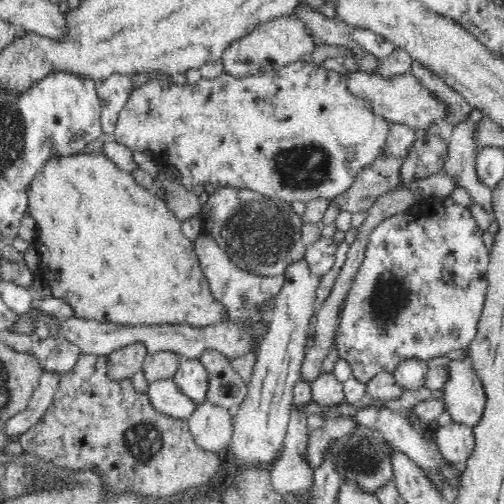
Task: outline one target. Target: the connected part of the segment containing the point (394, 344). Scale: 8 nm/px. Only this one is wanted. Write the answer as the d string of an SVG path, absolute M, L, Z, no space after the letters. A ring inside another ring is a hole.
M450 196L434 199L440 199L440 202L434 202L430 212L434 212L434 216L432 216L434 222L440 224L440 228L444 228L444 230L440 232L440 230L436 228L436 230L434 230L434 238L432 238L430 244L410 244L410 232L414 232L414 236L416 236L416 230L410 230L410 226L416 226L416 224L414 224L416 220L410 220L409 210L406 210L404 213L394 214L386 218L386 220L382 220L382 222L370 232L370 236L368 236L368 240L366 240L364 260L362 264L360 264L360 268L358 268L358 272L356 272L356 276L354 276L354 282L352 282L352 286L350 286L350 292L348 292L348 296L346 296L346 300L344 300L340 324L338 324L338 330L336 330L334 338L332 338L332 346L338 350L339 360L344 360L347 367L353 372L353 376L364 384L378 373L384 371L392 373L403 360L415 358L429 362L429 359L445 356L447 352L452 352L452 350L468 348L476 336L477 324L487 291L489 251L486 249L486 244L484 243L482 229L478 227L476 219L472 216L471 209L458 206Z

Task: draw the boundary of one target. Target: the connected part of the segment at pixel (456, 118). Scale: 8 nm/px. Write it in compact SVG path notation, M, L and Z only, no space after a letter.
M417 61L412 64L412 73L432 93L432 96L445 104L445 108L447 108L445 110L447 112L445 120L452 126L470 118L470 104L438 75L432 73Z

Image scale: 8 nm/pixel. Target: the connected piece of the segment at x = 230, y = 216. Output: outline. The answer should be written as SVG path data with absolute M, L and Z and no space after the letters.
M218 186L201 208L200 232L214 239L230 260L246 272L260 276L284 275L286 268L305 258L302 221L292 205L271 199L258 192Z

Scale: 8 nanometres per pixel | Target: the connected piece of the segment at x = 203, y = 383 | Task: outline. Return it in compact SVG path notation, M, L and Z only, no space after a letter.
M183 358L174 373L173 381L180 392L194 401L196 405L206 401L208 373L199 359Z

